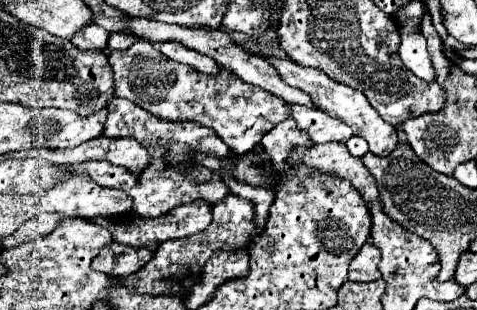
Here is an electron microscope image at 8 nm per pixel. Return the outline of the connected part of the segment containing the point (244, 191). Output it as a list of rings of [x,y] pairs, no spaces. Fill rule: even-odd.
[[[200,155],[200,161],[206,167],[212,167],[212,169],[216,167],[222,173],[224,183],[228,185],[228,189],[234,195],[244,197],[250,203],[254,203],[254,223],[256,223],[258,229],[262,229],[266,225],[266,221],[268,221],[268,209],[274,203],[274,191],[266,189],[266,187],[252,187],[252,185],[246,185],[242,181],[234,181],[234,177],[232,177],[232,165],[234,165],[234,161],[222,163],[218,159],[212,159],[212,155]]]

